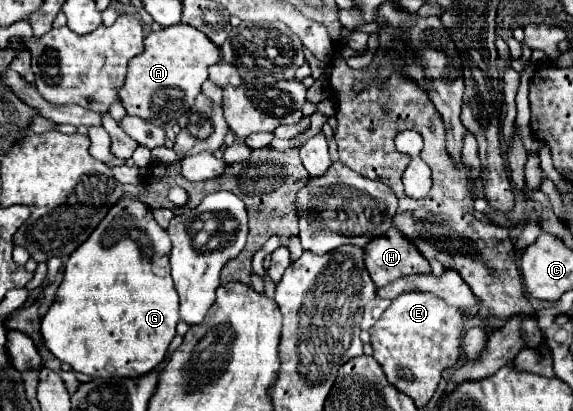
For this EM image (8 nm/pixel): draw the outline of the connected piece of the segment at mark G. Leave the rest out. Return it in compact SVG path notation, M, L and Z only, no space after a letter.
M123 196L113 208L109 208L93 236L89 236L73 256L69 256L63 282L41 320L45 346L75 372L93 378L137 378L157 368L165 360L179 322L179 296L169 274L169 250L171 240L155 222L149 206L131 196Z

